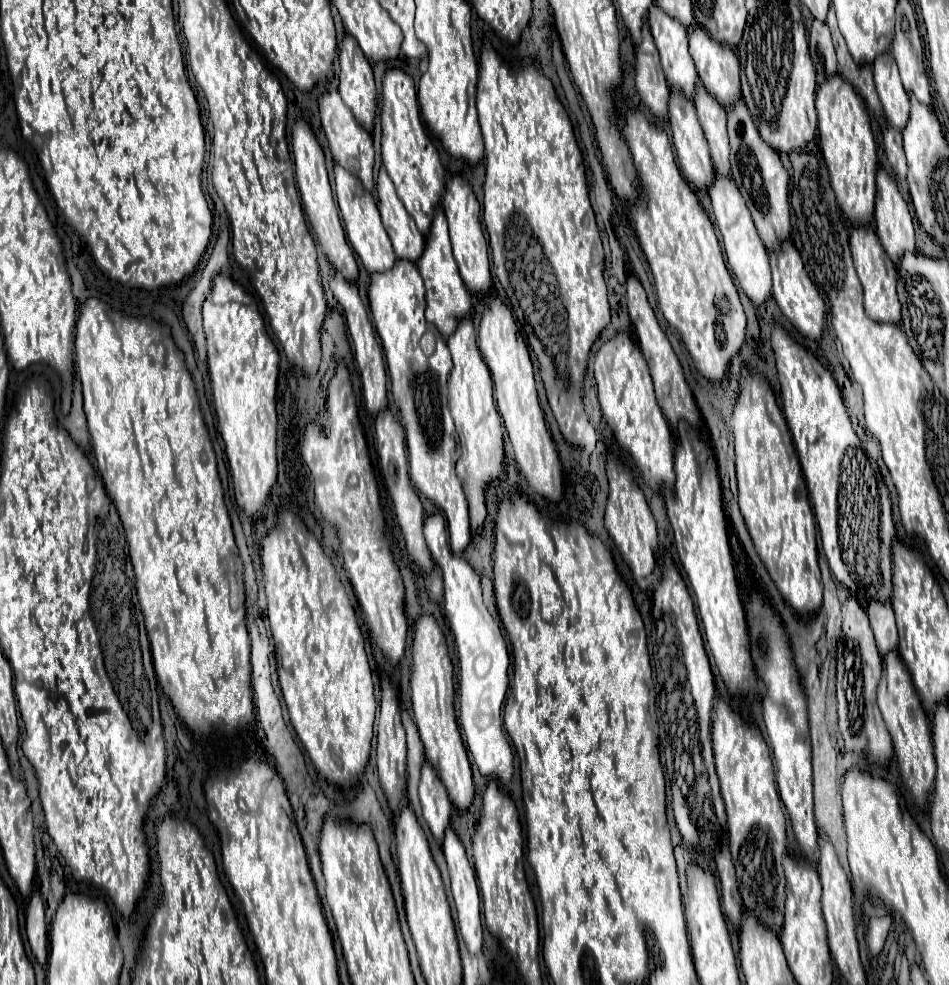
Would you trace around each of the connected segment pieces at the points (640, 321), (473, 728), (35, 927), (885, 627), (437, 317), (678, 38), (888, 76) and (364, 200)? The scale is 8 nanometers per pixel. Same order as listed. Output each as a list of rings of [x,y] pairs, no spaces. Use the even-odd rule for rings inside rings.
[[[635,276],[627,278],[627,306],[629,306],[631,322],[635,326],[639,348],[641,348],[641,352],[643,352],[647,364],[649,364],[649,370],[651,370],[651,376],[653,376],[653,382],[655,382],[657,402],[659,402],[665,418],[669,420],[669,424],[677,424],[679,420],[687,420],[693,428],[699,428],[701,414],[699,414],[695,398],[693,398],[687,382],[685,382],[683,368],[681,368],[681,364],[679,364],[679,360],[677,360],[677,356],[675,356],[665,332],[659,326],[653,308],[649,306],[649,300],[647,300],[647,294],[645,294],[641,282]]]
[[[431,514],[425,518],[425,540],[431,556],[443,570],[445,582],[445,618],[455,636],[455,646],[459,652],[459,726],[465,736],[467,748],[479,766],[483,776],[493,776],[499,782],[509,782],[513,774],[513,752],[503,730],[503,704],[509,688],[509,652],[501,628],[489,614],[481,598],[481,582],[475,570],[465,558],[453,558],[447,524],[443,514]]]
[[[33,892],[27,908],[27,938],[37,962],[45,966],[47,964],[47,920],[45,920],[43,898],[39,892]]]
[[[871,600],[867,614],[871,620],[871,628],[875,632],[877,648],[881,656],[885,656],[887,652],[897,648],[897,626],[895,626],[895,614],[893,614],[891,602]]]
[[[437,206],[435,208],[435,216],[433,216],[433,224],[427,236],[427,246],[423,256],[417,262],[419,274],[425,282],[427,288],[427,310],[425,310],[425,318],[431,324],[437,324],[437,330],[447,338],[455,332],[455,326],[461,318],[465,318],[471,310],[471,296],[467,292],[467,288],[463,286],[463,280],[459,278],[459,268],[455,266],[455,258],[451,254],[451,242],[449,242],[449,226],[447,226],[447,218],[443,214],[443,208]]]
[[[659,6],[649,8],[649,26],[661,54],[661,66],[671,88],[679,88],[687,98],[693,98],[695,84],[699,80],[693,58],[687,46],[687,28],[669,14],[663,14]]]
[[[889,52],[881,54],[873,62],[873,72],[875,86],[885,110],[885,118],[889,120],[891,126],[901,130],[909,118],[909,96],[901,84],[895,58]]]
[[[335,164],[335,192],[337,192],[339,210],[341,210],[341,216],[343,216],[343,222],[345,222],[347,238],[349,238],[353,250],[359,254],[363,266],[369,272],[385,272],[387,268],[391,270],[391,266],[395,264],[397,258],[395,258],[391,240],[389,240],[389,236],[387,236],[387,232],[383,228],[375,198],[363,188],[359,178],[355,178],[351,172],[347,172],[339,164]]]

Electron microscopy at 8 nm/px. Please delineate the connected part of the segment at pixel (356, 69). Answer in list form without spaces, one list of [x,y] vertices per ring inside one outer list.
[[[345,34],[339,50],[339,92],[365,130],[373,130],[377,92],[371,64],[351,34]]]

